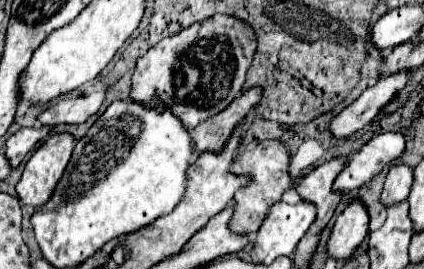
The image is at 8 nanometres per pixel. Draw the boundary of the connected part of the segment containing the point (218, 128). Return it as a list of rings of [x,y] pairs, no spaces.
[[[261,85],[249,87],[241,91],[239,97],[235,97],[227,109],[199,123],[191,131],[191,137],[195,141],[195,153],[207,151],[207,149],[221,149],[223,141],[231,135],[231,129],[255,107],[255,103],[261,101],[261,97],[263,97]]]

